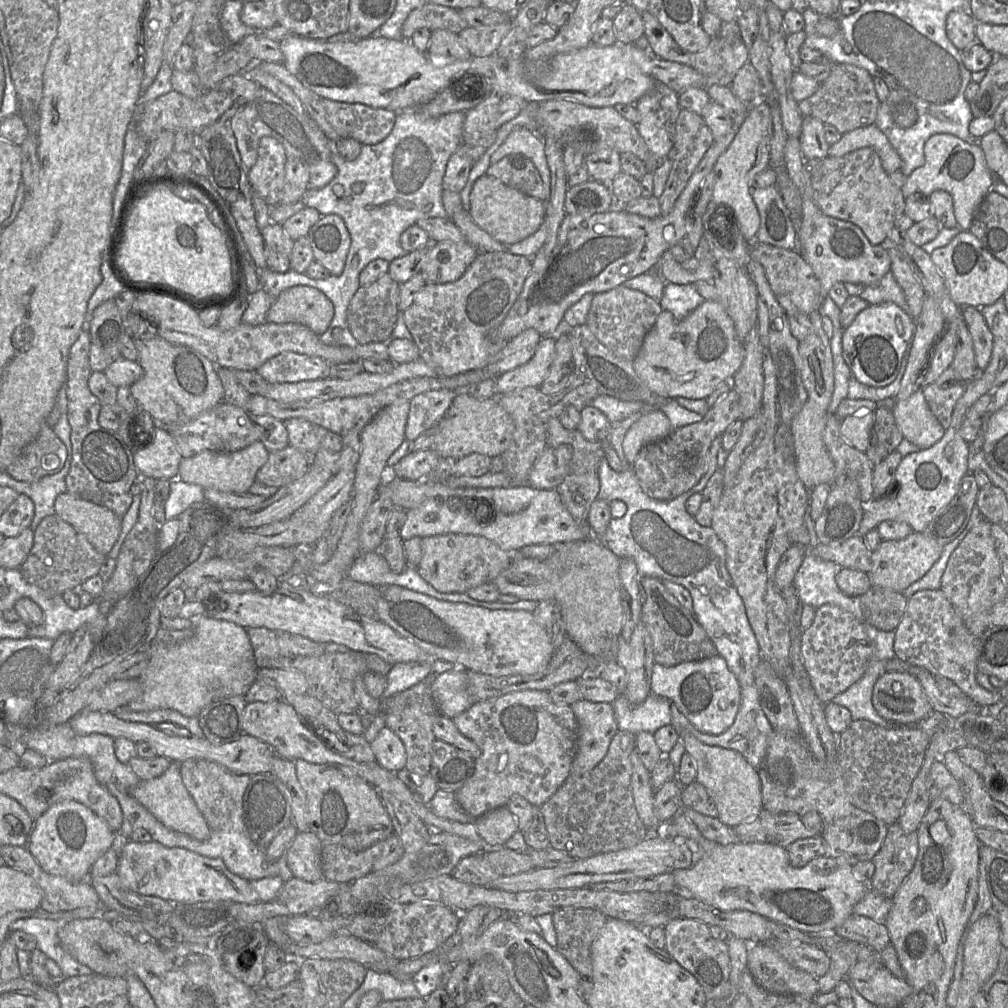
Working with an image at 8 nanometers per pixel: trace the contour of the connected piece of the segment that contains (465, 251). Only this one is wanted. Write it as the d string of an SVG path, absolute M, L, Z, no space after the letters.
M431 243L420 273L427 284L445 284L460 279L478 251L469 243Z

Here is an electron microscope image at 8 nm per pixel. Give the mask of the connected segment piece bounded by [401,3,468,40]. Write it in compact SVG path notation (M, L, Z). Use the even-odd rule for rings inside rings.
M424 3L414 9L402 25L402 39L410 40L414 32L420 28L430 31L437 29L449 30L459 34L468 27L459 10L432 3Z

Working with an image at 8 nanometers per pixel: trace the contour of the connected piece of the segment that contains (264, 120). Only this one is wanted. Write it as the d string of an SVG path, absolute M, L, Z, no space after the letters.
M261 88L260 95L239 109L229 120L243 164L250 169L257 161L262 137L276 138L284 147L286 159L300 159L310 171L308 189L325 187L337 174L331 159L331 141L307 114L299 113L271 91Z

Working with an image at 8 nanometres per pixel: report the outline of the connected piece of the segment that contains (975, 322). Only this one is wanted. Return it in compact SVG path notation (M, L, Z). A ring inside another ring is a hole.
M962 306L961 313L973 340L975 360L980 371L988 366L993 349L994 336L978 308Z

